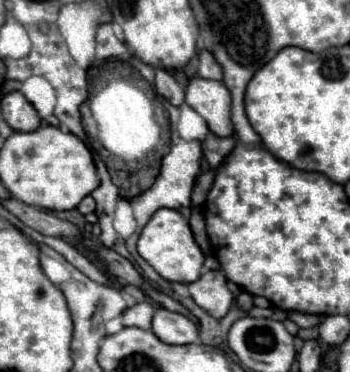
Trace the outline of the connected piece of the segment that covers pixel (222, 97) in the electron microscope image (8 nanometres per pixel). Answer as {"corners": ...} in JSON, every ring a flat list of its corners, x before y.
{"corners":[[202,77,190,79,190,85,186,87,186,103,206,119,216,137,230,137,234,133,232,99,224,83]]}

